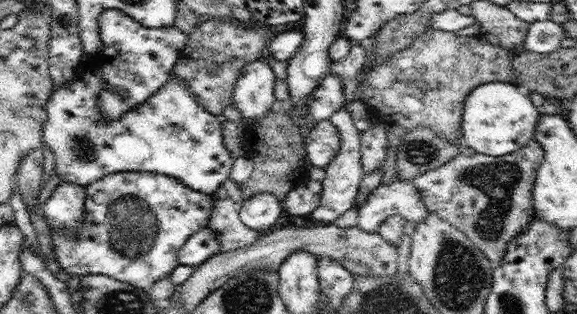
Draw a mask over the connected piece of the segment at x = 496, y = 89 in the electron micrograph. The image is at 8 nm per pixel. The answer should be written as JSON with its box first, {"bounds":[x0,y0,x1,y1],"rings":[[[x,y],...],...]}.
{"bounds":[461,83,540,157],"rings":[[[482,83],[471,90],[464,101],[461,132],[463,144],[491,157],[501,157],[524,148],[534,137],[540,113],[530,94],[516,84]]]}

